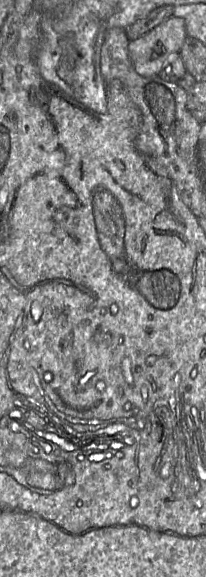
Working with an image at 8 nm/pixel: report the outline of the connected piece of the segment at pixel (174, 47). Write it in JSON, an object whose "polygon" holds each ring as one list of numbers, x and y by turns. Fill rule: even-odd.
{"polygon":[[171,16,146,34,131,40,128,51,135,71,144,77,158,75,170,57,179,53,186,35,184,20]]}

